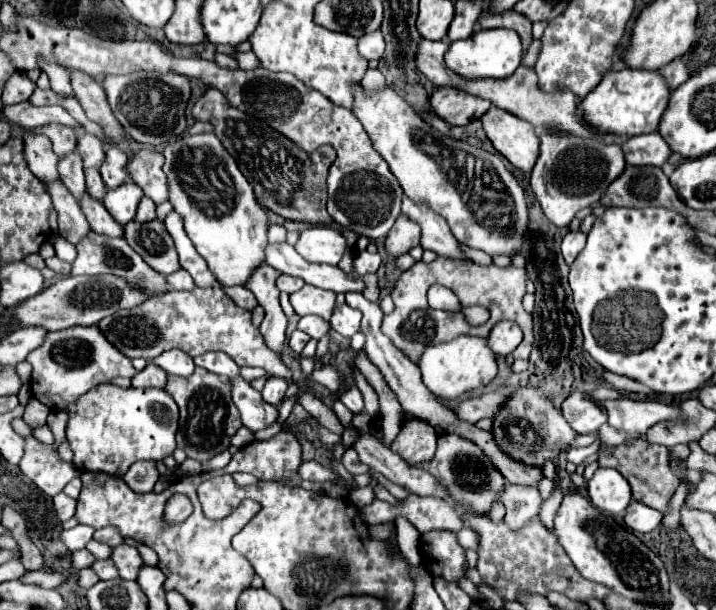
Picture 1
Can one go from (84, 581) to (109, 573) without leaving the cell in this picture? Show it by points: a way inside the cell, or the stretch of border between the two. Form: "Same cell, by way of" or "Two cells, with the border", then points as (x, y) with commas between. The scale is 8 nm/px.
Two cells, with the border (90, 568), (99, 577), (99, 580)

